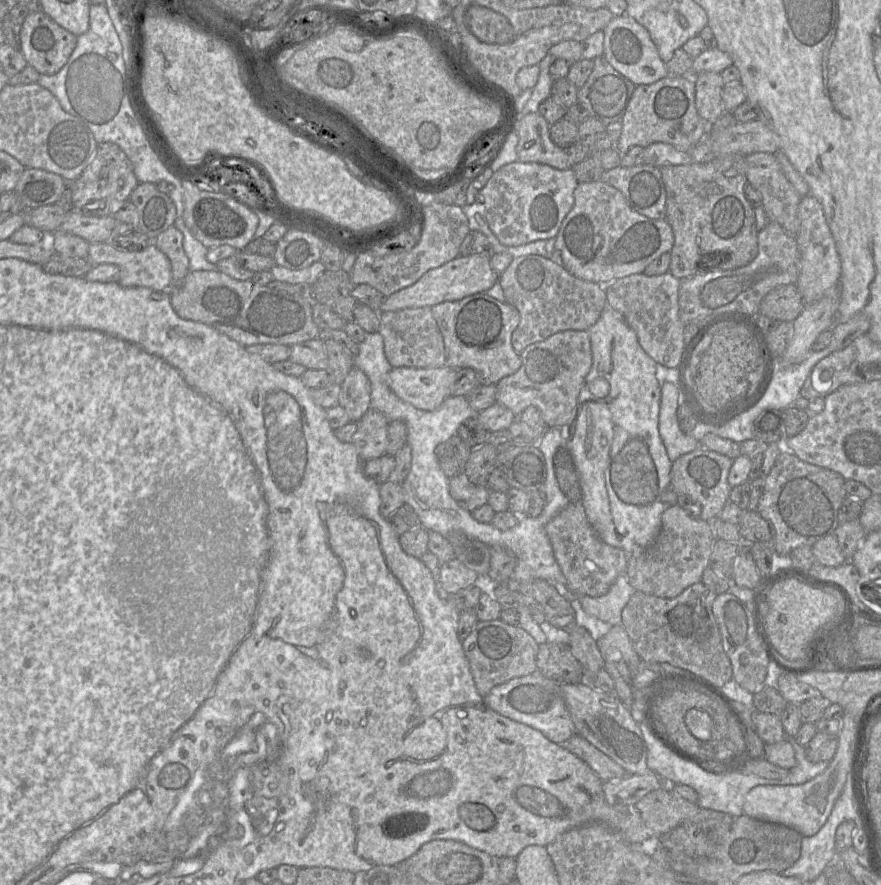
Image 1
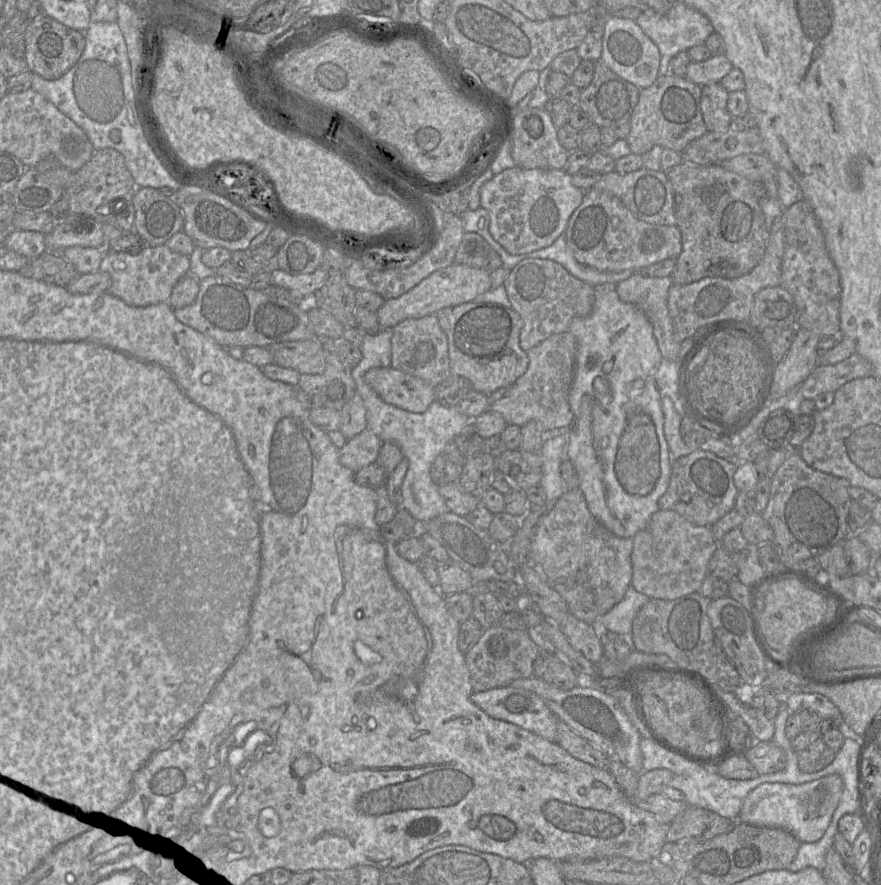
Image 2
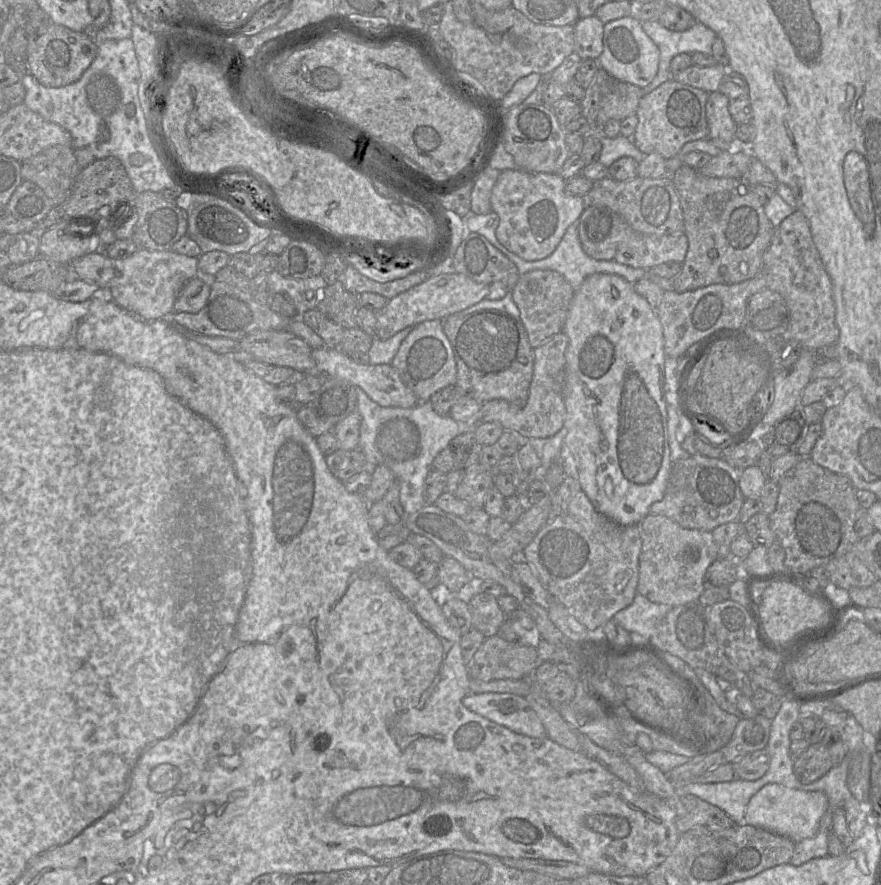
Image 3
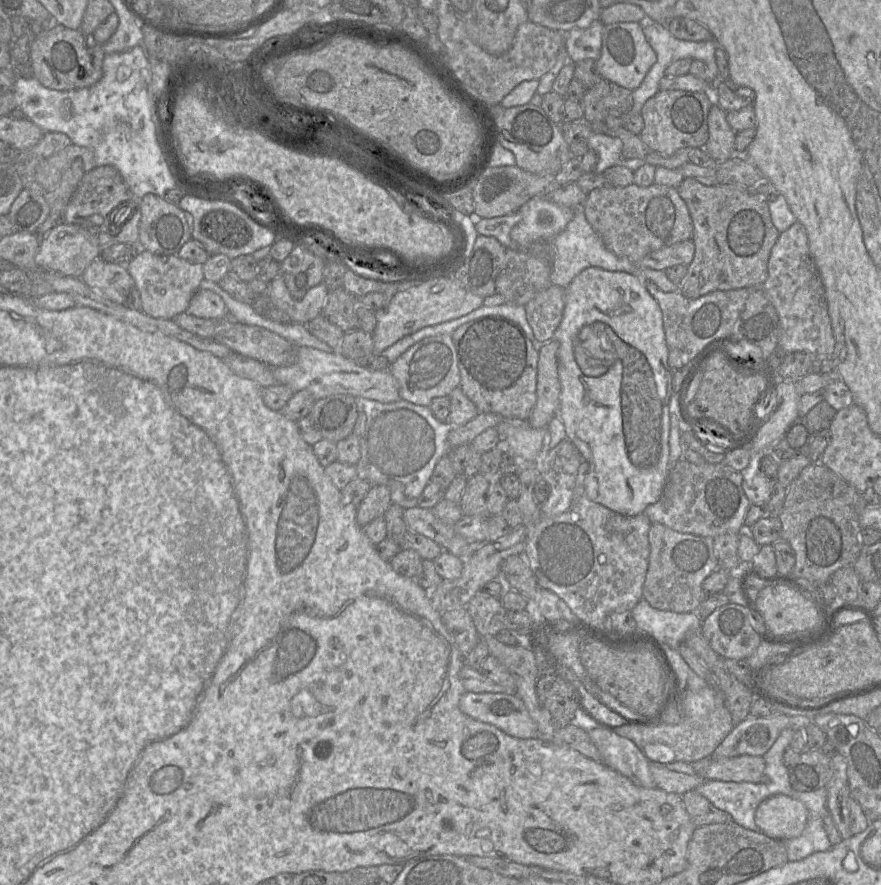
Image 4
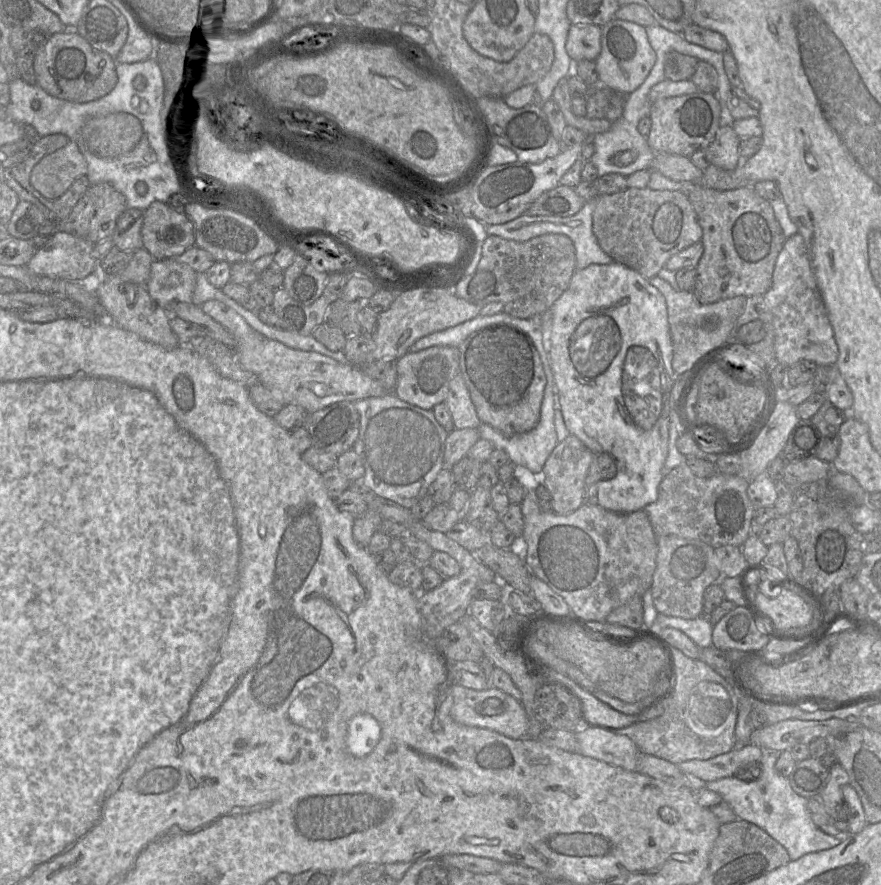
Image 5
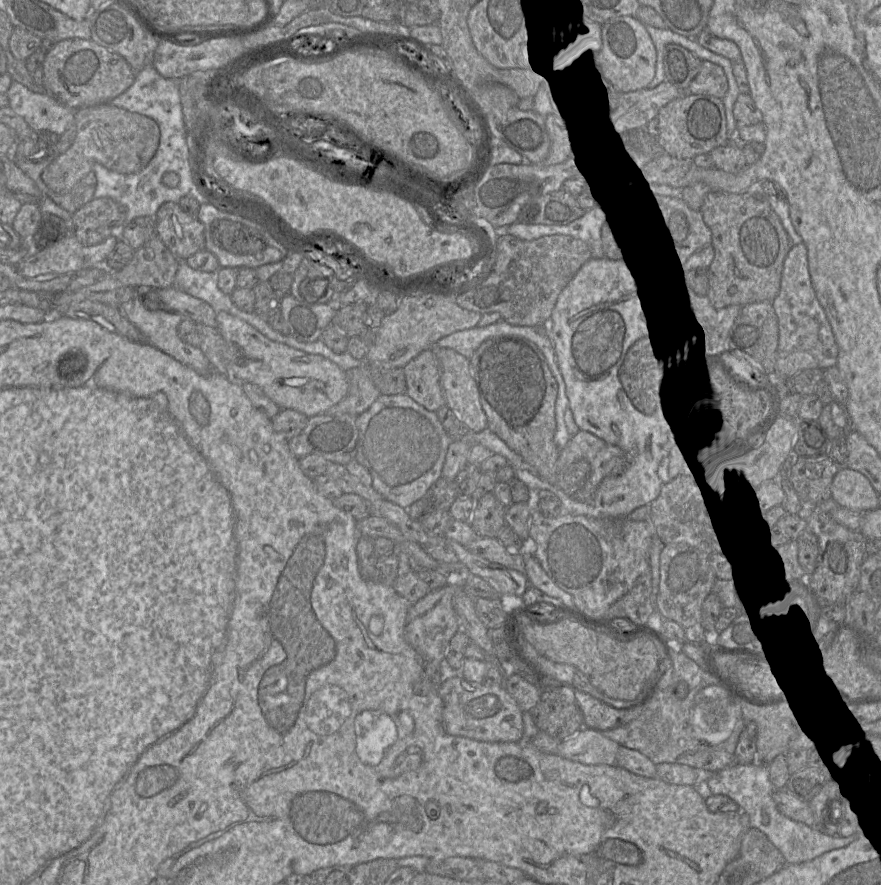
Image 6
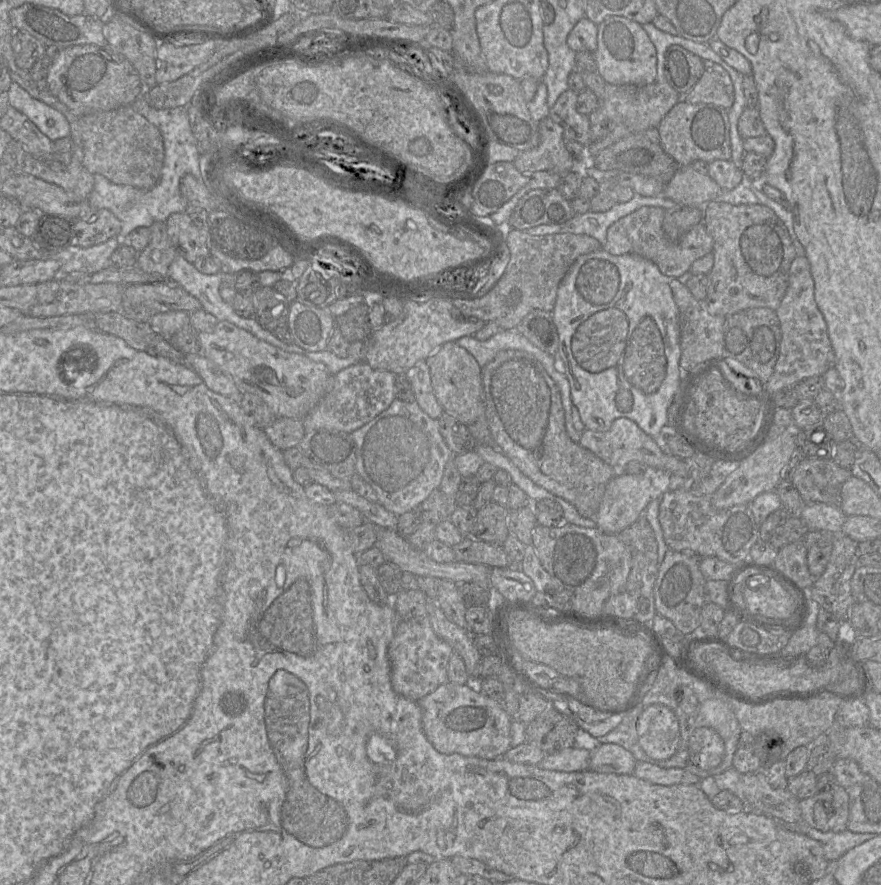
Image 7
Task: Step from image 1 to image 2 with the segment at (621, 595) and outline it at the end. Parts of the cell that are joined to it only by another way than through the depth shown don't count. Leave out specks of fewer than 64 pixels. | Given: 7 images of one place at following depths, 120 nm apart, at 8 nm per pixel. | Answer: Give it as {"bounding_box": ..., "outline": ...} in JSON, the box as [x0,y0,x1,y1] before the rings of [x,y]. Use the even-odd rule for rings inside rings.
{"bounding_box":[592,586,649,653],"outline":[[[629,586],[622,600],[608,612],[598,616],[592,624],[603,625],[608,631],[621,636],[630,648],[630,653],[635,650],[632,642],[632,623],[649,597],[637,592]]]}

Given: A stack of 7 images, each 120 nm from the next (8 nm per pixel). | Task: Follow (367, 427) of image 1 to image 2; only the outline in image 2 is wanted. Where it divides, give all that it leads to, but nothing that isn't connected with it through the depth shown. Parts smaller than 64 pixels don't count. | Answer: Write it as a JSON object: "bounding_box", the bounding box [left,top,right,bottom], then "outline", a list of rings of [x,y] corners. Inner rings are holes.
{"bounding_box":[339,428,382,472],"outline":[[[368,428],[356,435],[339,449],[340,463],[357,472],[361,468],[377,462],[382,442]]]}

